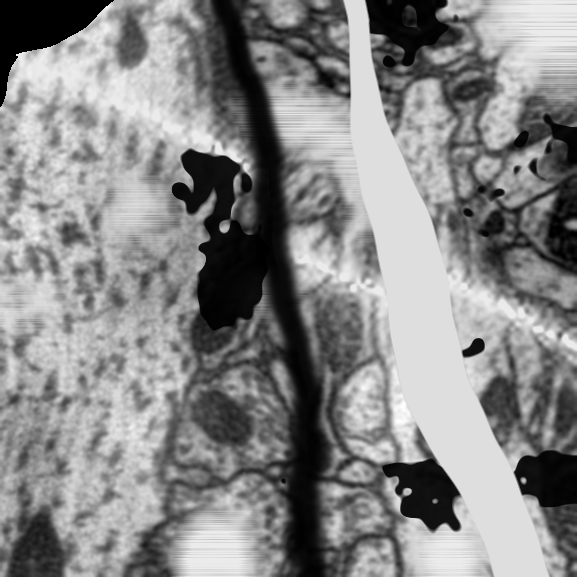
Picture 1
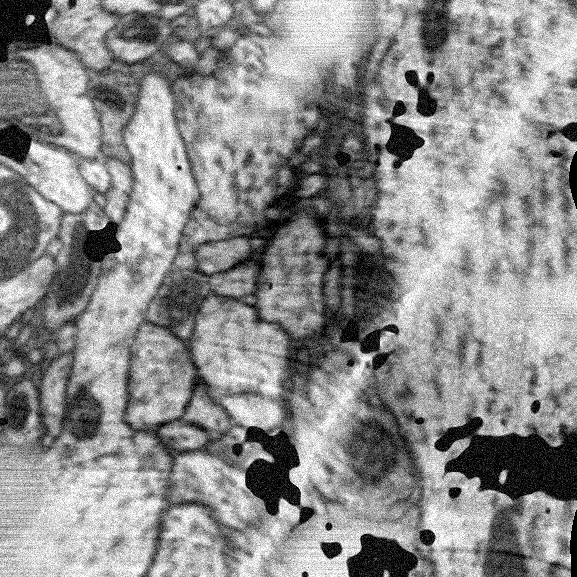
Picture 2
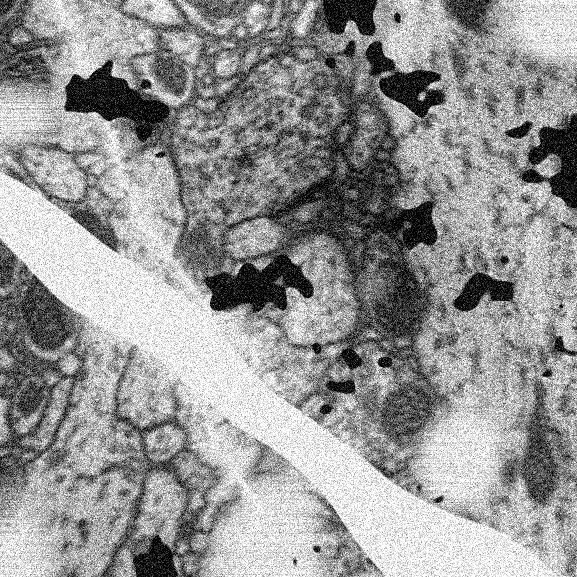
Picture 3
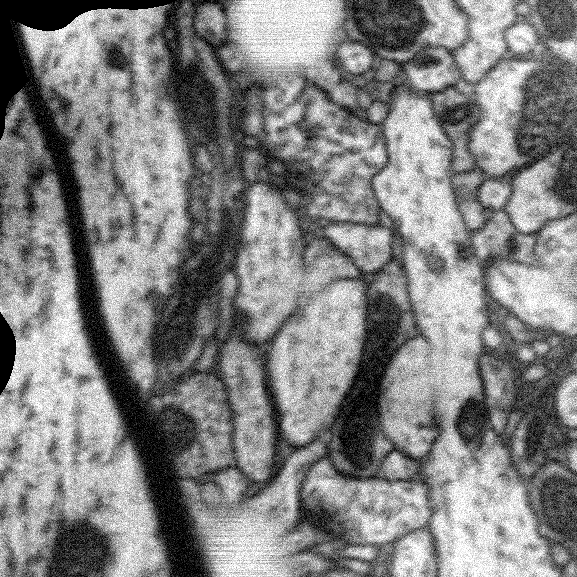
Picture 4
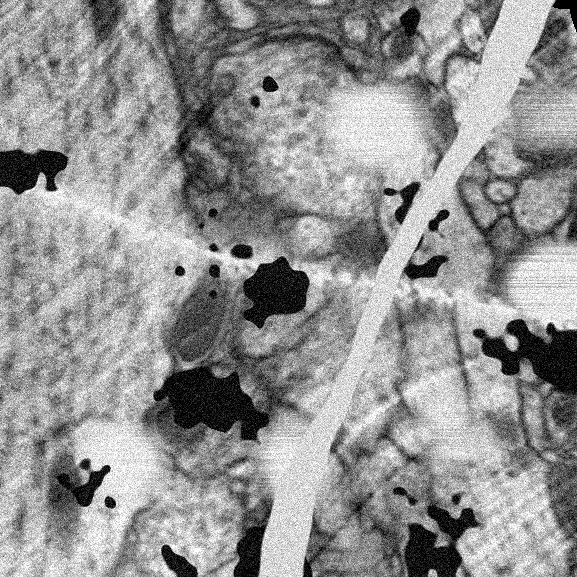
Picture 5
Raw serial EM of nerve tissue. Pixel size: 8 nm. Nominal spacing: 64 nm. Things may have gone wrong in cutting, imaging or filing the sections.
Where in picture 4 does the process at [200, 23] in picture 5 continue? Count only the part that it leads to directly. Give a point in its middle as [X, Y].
[210, 21]

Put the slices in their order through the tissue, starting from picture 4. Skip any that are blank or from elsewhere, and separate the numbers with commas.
4, 1, 2, 5, 3

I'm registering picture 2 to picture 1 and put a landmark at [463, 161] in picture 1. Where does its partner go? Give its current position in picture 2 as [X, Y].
[118, 177]

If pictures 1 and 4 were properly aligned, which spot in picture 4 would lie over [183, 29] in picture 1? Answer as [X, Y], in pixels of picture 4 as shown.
[156, 57]

